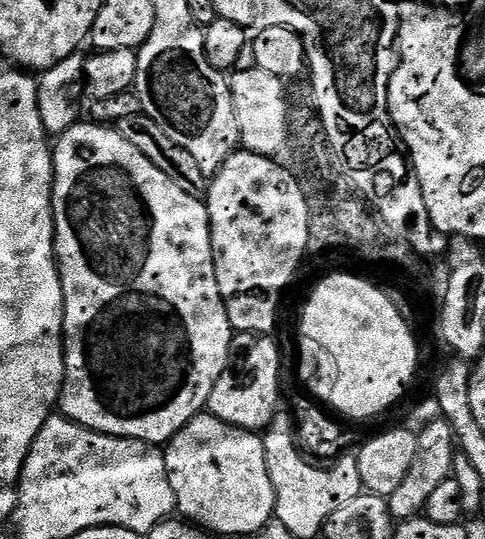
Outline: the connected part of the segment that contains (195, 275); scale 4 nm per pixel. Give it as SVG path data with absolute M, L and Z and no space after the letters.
M80 123L69 127L69 131L58 134L56 141L59 142L54 142L53 145L51 210L55 216L55 264L59 266L59 278L61 279L61 287L63 288L63 354L65 355L65 383L59 396L58 408L61 410L62 416L69 418L70 421L75 421L78 425L86 429L92 429L110 437L128 437L134 441L144 441L146 445L163 447L170 442L172 437L176 437L194 417L200 416L207 409L207 401L213 395L213 387L217 387L217 379L221 379L221 375L233 360L233 352L231 353L233 330L229 323L229 315L225 311L225 303L221 299L221 291L217 287L217 271L213 263L211 220L207 214L206 204L200 198L193 195L185 195L185 191L181 191L181 187L177 187L177 183L173 183L173 179L169 179L169 175L165 175L163 169L153 167L153 163L149 163L149 159L145 159L145 155L141 155L141 151L137 151L137 147L133 147L133 143L129 143L129 139L122 137L118 128L108 127L106 124L88 124Z

